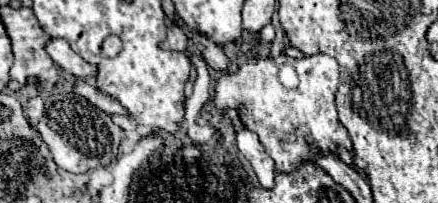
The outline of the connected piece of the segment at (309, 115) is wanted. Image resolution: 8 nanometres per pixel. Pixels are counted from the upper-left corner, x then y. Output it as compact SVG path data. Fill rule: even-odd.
M316 54L316 56L306 56L300 60L294 58L286 58L286 56L278 56L278 58L252 58L248 60L244 66L238 68L238 72L232 74L224 74L220 76L220 80L216 82L216 96L214 96L214 106L220 110L228 110L228 108L240 108L240 120L242 124L246 124L246 128L250 128L252 132L256 132L260 136L260 142L266 146L268 154L272 156L276 170L280 172L292 172L294 168L300 166L300 162L304 160L312 160L310 148L316 146L320 150L330 150L336 152L336 146L342 144L346 148L350 148L350 138L346 128L340 124L338 114L336 114L336 102L334 102L334 94L338 90L338 64L332 56L326 54ZM284 64L294 66L300 84L292 90L284 88L278 72Z

